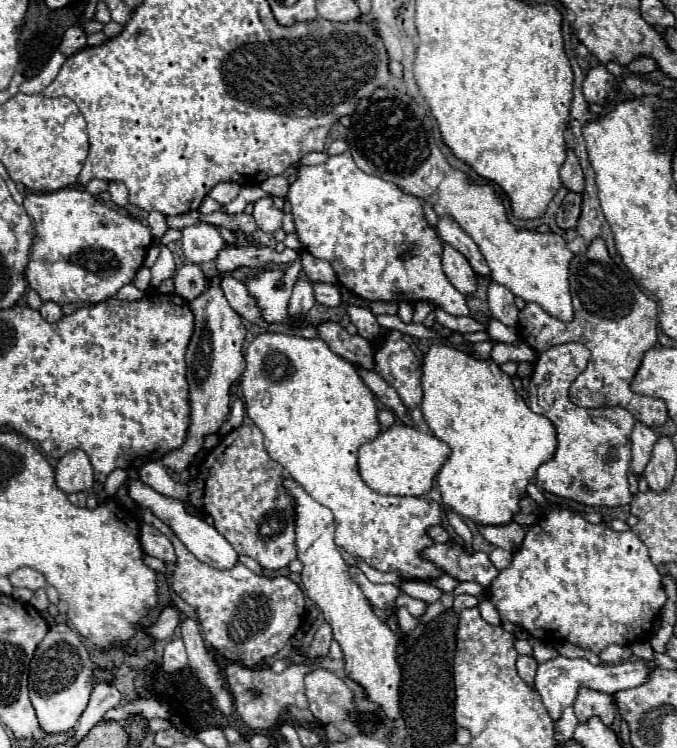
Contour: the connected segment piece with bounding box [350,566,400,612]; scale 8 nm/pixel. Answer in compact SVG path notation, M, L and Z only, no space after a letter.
M350 566L350 576L352 580L362 588L364 596L376 610L390 610L396 612L396 598L400 594L400 588L394 584L372 584L364 572L358 566Z

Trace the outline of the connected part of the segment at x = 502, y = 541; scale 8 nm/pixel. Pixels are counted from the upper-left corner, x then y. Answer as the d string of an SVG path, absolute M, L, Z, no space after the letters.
M510 522L506 526L482 526L482 536L492 542L494 546L500 546L508 552L516 552L522 546L526 526L520 526L516 522Z

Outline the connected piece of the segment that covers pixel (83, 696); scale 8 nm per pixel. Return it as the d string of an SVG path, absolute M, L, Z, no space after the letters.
M56 624L38 644L30 662L30 700L44 732L70 732L84 712L94 688L92 660L82 644L82 638L68 624Z

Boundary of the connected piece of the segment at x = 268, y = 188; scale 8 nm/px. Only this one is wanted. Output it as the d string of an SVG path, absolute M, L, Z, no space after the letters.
M272 176L268 180L264 180L260 184L260 188L270 194L270 196L280 196L280 198L286 198L286 192L288 192L288 182L284 176Z

